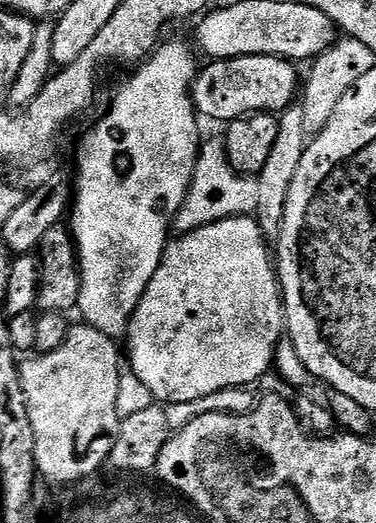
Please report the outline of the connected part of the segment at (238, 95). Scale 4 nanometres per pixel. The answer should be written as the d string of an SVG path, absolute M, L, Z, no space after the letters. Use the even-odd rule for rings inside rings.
M237 56L231 60L209 61L206 69L195 75L190 85L194 111L199 117L229 122L251 112L281 113L295 103L294 91L300 88L298 72L293 63L278 56Z

